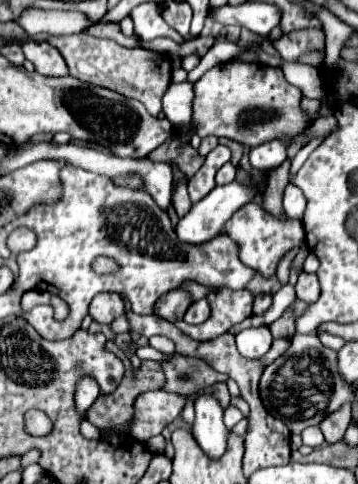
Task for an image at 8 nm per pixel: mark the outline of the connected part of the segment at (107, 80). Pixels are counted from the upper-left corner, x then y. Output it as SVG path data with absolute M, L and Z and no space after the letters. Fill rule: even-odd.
M85 33L53 37L53 39L49 39L49 43L55 45L59 49L59 53L63 55L71 77L91 83L91 85L113 89L131 99L139 99L151 115L159 115L161 99L171 85L171 71L173 71L171 55L143 49L143 47L127 49L115 41L97 39L97 37L91 37Z

